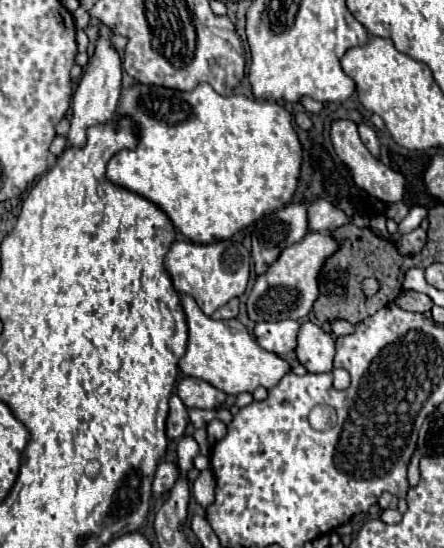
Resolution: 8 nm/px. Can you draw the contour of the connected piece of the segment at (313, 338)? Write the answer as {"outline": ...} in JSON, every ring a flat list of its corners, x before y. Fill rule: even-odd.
{"outline":[[311,320,301,324,295,352,299,362,313,374,333,370,335,340,331,338,329,332,325,332,321,326,313,324]]}

